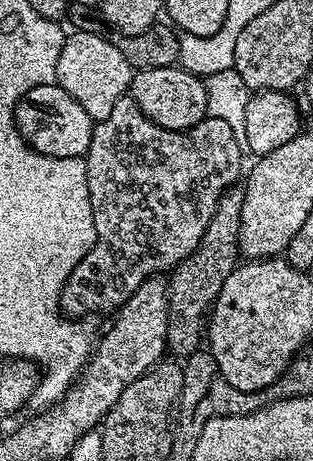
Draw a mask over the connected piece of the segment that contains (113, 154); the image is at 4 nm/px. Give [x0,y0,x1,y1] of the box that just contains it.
[59,95,244,319]

